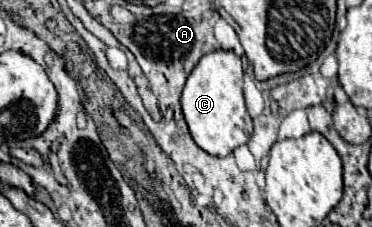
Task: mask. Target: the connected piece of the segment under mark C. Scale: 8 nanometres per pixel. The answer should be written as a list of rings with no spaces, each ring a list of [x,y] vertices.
[[[216,50],[196,64],[182,90],[180,104],[194,142],[212,156],[228,156],[252,136],[252,118],[242,96],[242,60],[234,52]]]

